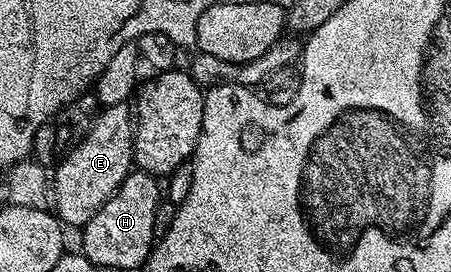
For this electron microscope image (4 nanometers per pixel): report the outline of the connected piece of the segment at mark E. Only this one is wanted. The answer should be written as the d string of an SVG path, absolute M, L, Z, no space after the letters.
M108 105L100 112L94 125L87 130L86 137L63 155L52 172L53 211L63 225L71 224L75 230L86 227L86 223L113 198L126 175L135 167L136 116L131 105Z

